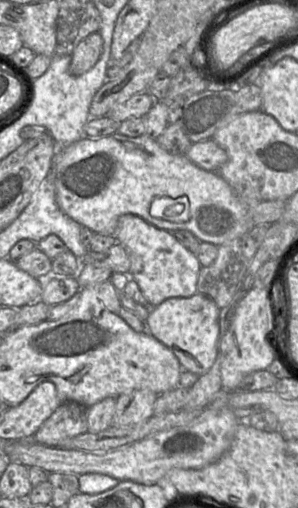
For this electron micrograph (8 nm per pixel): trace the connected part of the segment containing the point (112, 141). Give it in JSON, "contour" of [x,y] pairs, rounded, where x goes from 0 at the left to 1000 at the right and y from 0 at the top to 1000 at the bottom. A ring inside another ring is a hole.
{"contour":[[[389,260],[336,274],[275,270],[215,289],[188,283],[174,358],[198,409],[272,445],[342,463],[383,465],[396,431],[416,421],[466,425],[567,457],[631,453],[674,476],[728,484],[839,453],[836,400],[812,394],[728,339],[671,331],[624,305],[560,299],[523,274],[493,266],[446,272]]]}

